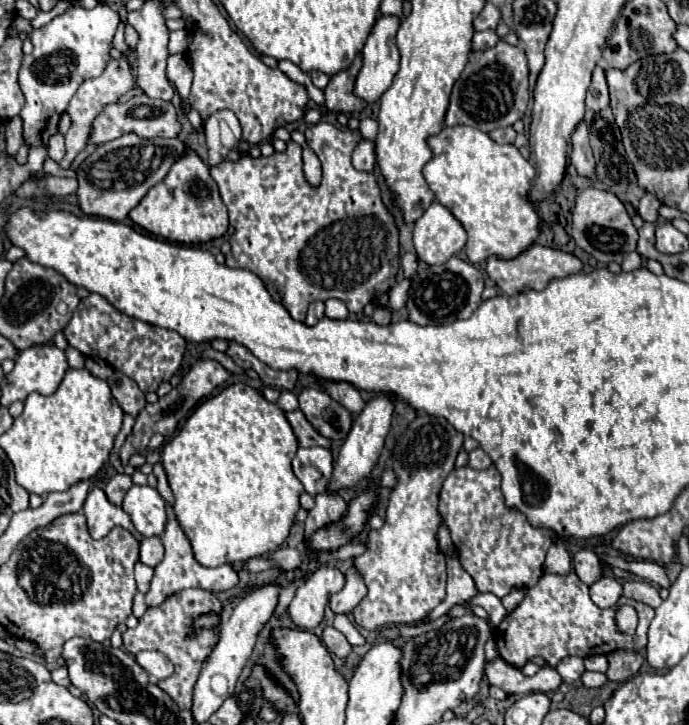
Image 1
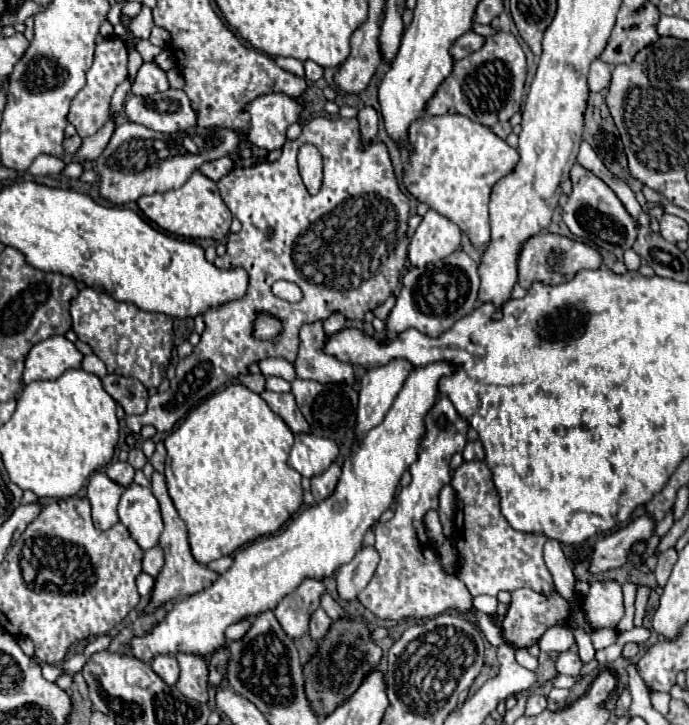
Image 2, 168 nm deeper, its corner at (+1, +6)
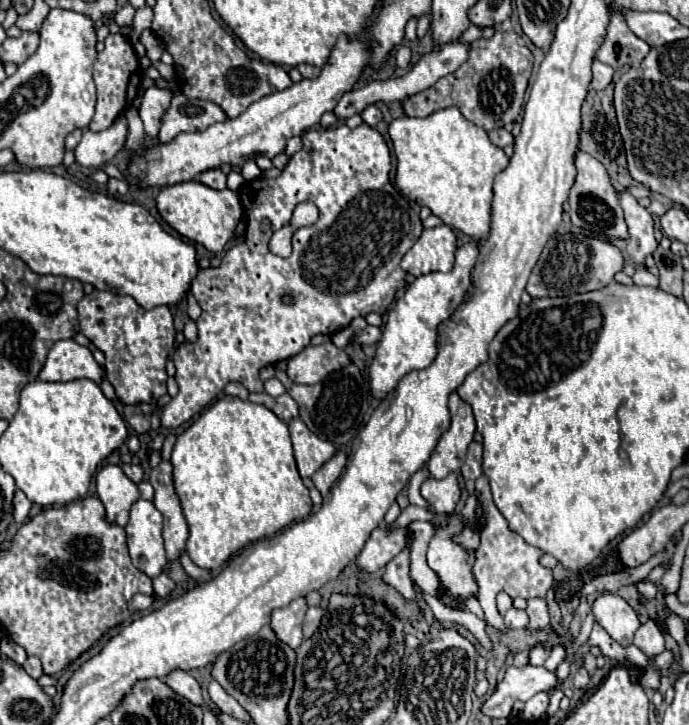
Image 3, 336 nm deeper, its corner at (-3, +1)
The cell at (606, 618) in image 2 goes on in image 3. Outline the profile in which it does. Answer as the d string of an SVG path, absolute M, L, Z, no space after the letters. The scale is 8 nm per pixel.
M602 595L594 603L596 621L616 639L620 645L630 645L636 629L640 627L636 611L618 595Z

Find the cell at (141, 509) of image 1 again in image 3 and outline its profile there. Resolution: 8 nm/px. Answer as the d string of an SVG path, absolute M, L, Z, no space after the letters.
M138 499L132 505L126 535L134 567L150 579L158 577L166 565L166 551L162 541L162 515L152 501Z

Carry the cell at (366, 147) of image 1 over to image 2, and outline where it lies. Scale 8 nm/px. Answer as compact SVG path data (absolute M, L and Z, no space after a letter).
M362 108L358 112L358 120L360 120L360 136L362 136L362 144L370 144L376 140L376 130L378 130L378 114L374 108Z

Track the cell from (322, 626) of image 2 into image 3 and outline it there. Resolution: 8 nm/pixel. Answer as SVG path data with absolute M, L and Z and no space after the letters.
M308 607L306 611L306 617L304 617L304 623L302 623L302 631L304 631L304 637L312 637L312 633L318 629L320 625L320 619L322 619L322 609L320 607Z

